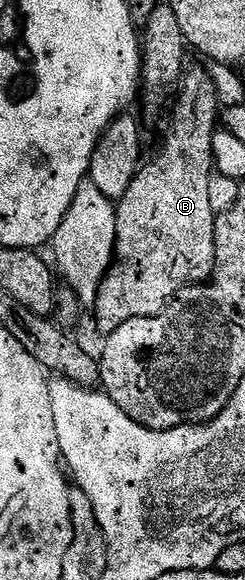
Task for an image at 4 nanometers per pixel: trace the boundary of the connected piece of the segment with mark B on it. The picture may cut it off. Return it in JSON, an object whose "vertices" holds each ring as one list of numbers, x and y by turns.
{"vertices":[[204,66,193,67,190,71,188,68,184,72,172,107,173,116,169,119,169,128,165,131,165,140,157,156,138,170,131,189,116,204,115,262,99,285,97,300,91,308,91,315,97,318,97,327,105,337,115,333,119,325,127,325,127,321,135,321,139,317,155,317,172,299,176,299,179,292,187,287,204,284,213,277,218,212,211,205,211,185,215,174,213,137,219,130,219,106,215,84]]}

